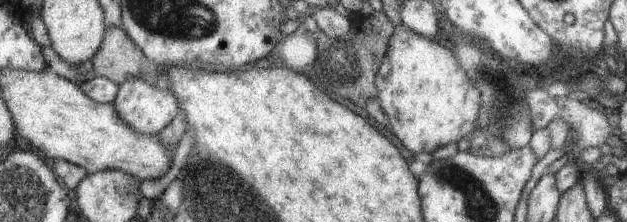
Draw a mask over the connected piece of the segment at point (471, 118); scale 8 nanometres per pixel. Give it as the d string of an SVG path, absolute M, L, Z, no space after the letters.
M403 23L393 27L391 36L387 39L386 51L382 62L374 76L376 99L388 118L391 132L399 138L399 142L413 154L427 152L430 154L445 143L455 143L460 138L469 138L470 132L477 129L477 115L480 107L480 92L471 79L459 66L456 56L448 46L440 46L431 39L414 33Z

